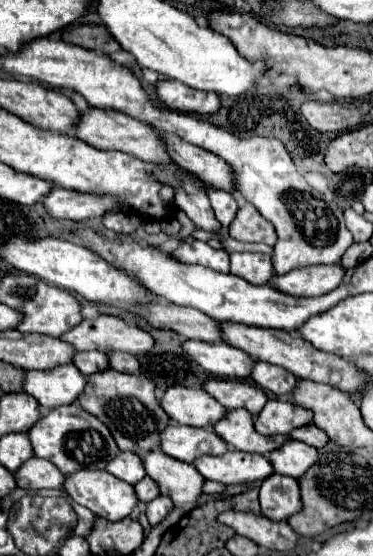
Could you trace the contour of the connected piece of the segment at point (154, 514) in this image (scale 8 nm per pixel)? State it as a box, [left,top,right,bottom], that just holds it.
[146,496,174,526]

